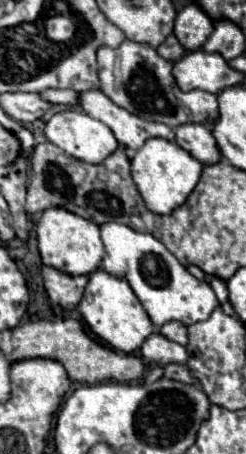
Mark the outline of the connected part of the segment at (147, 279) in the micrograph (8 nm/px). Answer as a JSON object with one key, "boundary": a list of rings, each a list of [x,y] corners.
{"boundary":[[[118,222],[102,224],[100,230],[106,246],[106,258],[102,260],[102,268],[110,276],[124,278],[130,284],[130,288],[138,296],[140,304],[144,306],[156,328],[160,328],[170,320],[178,320],[184,326],[190,326],[194,322],[206,320],[218,306],[218,298],[212,286],[206,280],[194,278],[186,270],[186,266],[182,266],[168,252],[168,248],[162,242],[158,242],[152,234],[136,232]]]}

